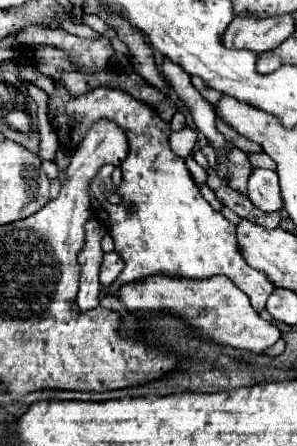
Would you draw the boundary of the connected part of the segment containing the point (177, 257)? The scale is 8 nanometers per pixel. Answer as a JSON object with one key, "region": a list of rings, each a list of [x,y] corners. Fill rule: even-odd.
{"region":[[[26,46],[22,48],[22,54],[38,66],[38,72],[56,82],[56,92],[48,100],[48,114],[54,130],[58,132],[60,144],[74,150],[78,142],[82,142],[86,130],[100,118],[114,120],[128,136],[130,154],[120,164],[120,188],[114,188],[110,182],[114,166],[104,166],[90,186],[94,216],[106,226],[108,234],[114,238],[114,250],[122,256],[126,264],[120,276],[110,284],[106,294],[114,296],[120,290],[120,286],[156,274],[192,280],[204,280],[216,274],[224,274],[250,298],[252,308],[256,312],[262,312],[266,306],[266,298],[274,290],[274,284],[266,278],[266,274],[250,268],[238,254],[234,224],[230,224],[202,198],[184,164],[184,158],[172,152],[168,144],[168,136],[172,132],[168,122],[160,120],[150,106],[130,98],[130,94],[126,92],[112,88],[96,88],[78,98],[70,98],[68,92],[62,86],[58,86],[58,78],[60,70],[74,70],[74,66],[66,58],[66,54],[62,54],[56,48]],[[102,184],[106,192],[118,192],[122,202],[110,204],[106,194],[102,192]],[[128,204],[134,204],[134,214],[126,212]]]}

